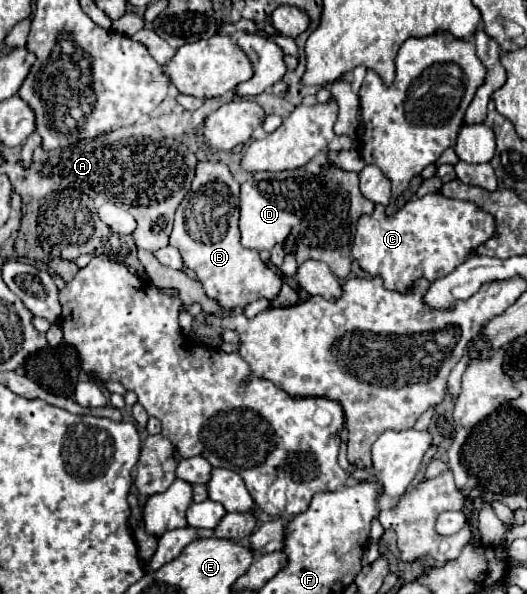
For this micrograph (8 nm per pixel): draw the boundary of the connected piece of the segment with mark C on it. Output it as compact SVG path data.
M435 192L409 200L395 216L387 216L381 204L371 216L361 216L351 256L367 274L381 276L385 288L403 292L421 276L429 282L447 276L457 264L471 258L473 248L491 236L495 236L495 220L491 214L471 202L451 200Z

